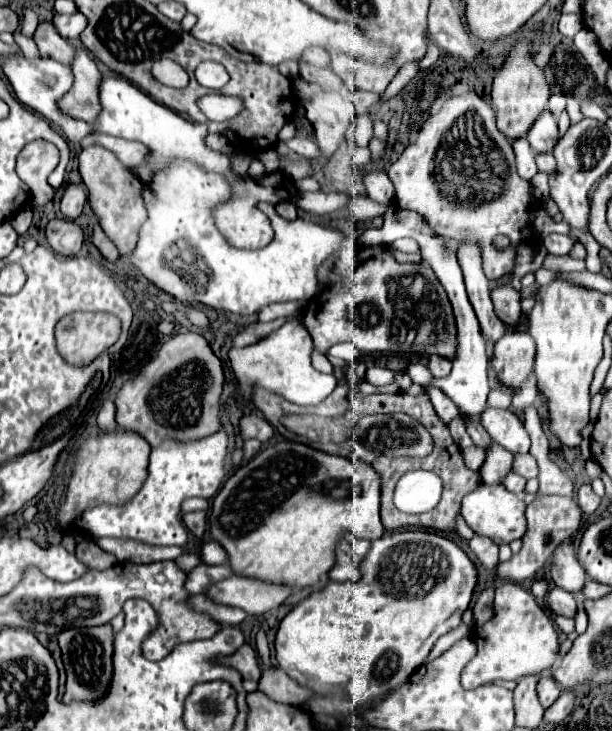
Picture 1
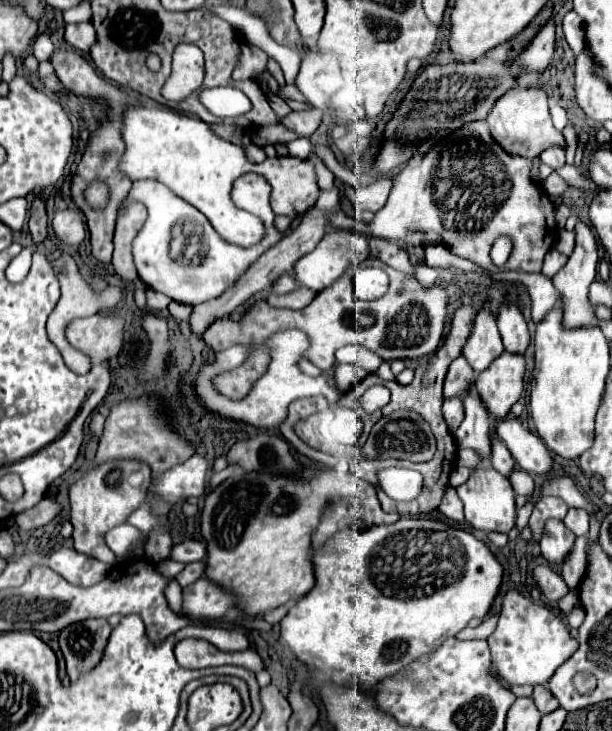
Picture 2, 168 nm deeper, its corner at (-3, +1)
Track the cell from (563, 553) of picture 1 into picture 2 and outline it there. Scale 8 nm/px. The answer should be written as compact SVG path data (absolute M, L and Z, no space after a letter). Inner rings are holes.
M548 521L544 527L544 535L540 539L542 557L550 567L562 567L562 563L568 559L572 547L574 547L574 533L566 529L562 521Z

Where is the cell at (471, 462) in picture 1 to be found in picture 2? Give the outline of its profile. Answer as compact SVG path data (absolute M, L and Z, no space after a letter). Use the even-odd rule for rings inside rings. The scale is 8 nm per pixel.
M458 449L458 465L474 469L480 463L480 455L474 449Z

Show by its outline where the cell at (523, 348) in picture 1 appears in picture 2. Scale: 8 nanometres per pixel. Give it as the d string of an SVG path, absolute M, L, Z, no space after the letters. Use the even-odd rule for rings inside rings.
M502 353L488 369L476 377L476 387L490 409L490 415L504 419L510 407L520 399L524 387L526 359L516 353Z

